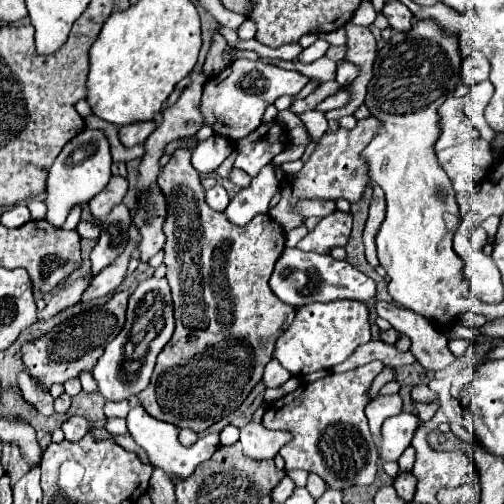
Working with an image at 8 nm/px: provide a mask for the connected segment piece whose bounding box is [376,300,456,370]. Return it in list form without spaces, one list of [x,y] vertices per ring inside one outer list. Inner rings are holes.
[[[378,300],[376,310],[382,318],[392,324],[392,328],[410,336],[410,350],[426,370],[444,370],[452,362],[456,362],[456,356],[448,350],[446,336],[438,328],[434,328],[426,318],[388,302],[382,304]]]

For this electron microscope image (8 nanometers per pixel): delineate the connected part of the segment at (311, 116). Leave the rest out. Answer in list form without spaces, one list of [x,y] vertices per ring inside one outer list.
[[[306,110],[306,112],[298,114],[298,118],[300,118],[302,124],[306,126],[310,138],[312,138],[314,142],[318,142],[318,138],[328,130],[328,120],[326,120],[324,112],[320,112],[320,110]]]

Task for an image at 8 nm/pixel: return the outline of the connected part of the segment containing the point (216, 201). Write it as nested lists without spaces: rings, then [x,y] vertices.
[[[216,184],[214,188],[206,190],[206,202],[210,208],[214,208],[216,212],[224,212],[224,208],[228,206],[230,198],[228,198],[228,192],[222,184]]]

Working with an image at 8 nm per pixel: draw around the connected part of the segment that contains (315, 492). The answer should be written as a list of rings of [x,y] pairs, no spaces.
[[[310,474],[306,490],[312,494],[312,498],[320,498],[328,490],[328,486],[326,482],[322,482],[322,478],[318,478],[318,474]]]

